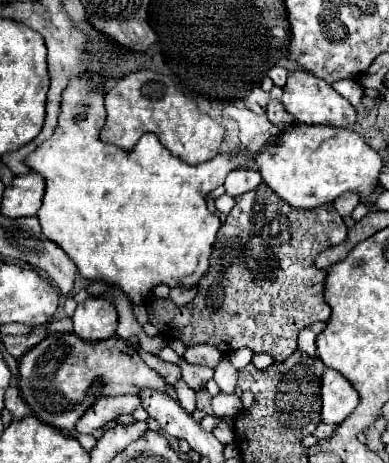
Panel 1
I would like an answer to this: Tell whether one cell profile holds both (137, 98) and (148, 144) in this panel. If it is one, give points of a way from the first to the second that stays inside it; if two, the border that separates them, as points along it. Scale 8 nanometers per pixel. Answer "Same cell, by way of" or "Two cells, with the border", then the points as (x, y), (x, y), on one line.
Two cells, with the border (108, 143), (130, 151), (144, 134), (152, 132), (160, 138), (160, 143), (172, 155), (184, 161)

